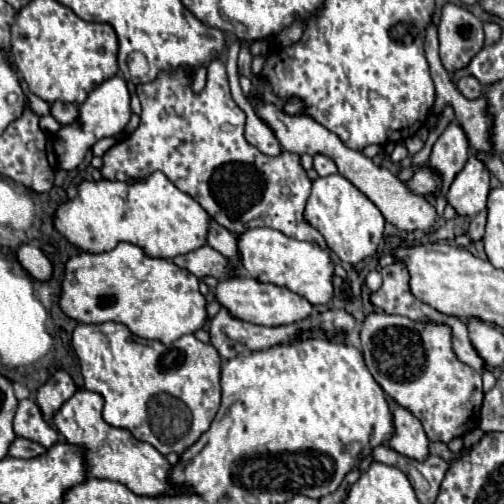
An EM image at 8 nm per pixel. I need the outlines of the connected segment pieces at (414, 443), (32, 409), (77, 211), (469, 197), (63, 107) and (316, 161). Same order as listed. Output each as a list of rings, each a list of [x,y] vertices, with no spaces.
[[[389,400],[393,406],[393,424],[395,424],[395,434],[389,440],[389,446],[411,458],[417,462],[423,462],[429,458],[429,440],[423,432],[423,426],[419,424],[419,420],[415,420],[415,416],[411,416],[411,412],[407,412],[405,408],[399,408],[393,400]]]
[[[21,400],[15,420],[13,420],[13,430],[17,436],[39,442],[45,448],[51,448],[53,444],[59,442],[59,432],[43,420],[39,406],[33,400]]]
[[[153,172],[147,180],[127,180],[127,182],[81,182],[79,196],[61,204],[55,214],[55,228],[75,246],[85,252],[109,252],[117,246],[117,242],[139,244],[149,256],[155,258],[175,258],[179,254],[187,254],[207,244],[207,234],[211,226],[211,216],[207,210],[193,200],[189,194],[179,190],[163,172]]]
[[[471,154],[465,168],[449,186],[445,198],[457,210],[457,214],[475,216],[487,206],[489,192],[489,168],[475,154]]]
[[[55,102],[51,104],[51,116],[59,120],[63,126],[69,126],[79,120],[79,106],[77,104],[65,104],[65,102]]]
[[[323,154],[313,156],[313,168],[317,170],[319,176],[329,176],[329,158]]]

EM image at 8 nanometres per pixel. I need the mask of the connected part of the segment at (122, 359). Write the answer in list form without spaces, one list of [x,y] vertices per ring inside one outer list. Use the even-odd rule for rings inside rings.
[[[103,322],[103,324],[79,324],[73,332],[73,348],[81,362],[85,388],[95,394],[101,394],[105,400],[103,418],[107,424],[129,430],[137,440],[149,442],[161,454],[169,452],[181,454],[183,450],[193,446],[203,432],[209,430],[209,424],[215,418],[221,402],[221,356],[211,344],[203,344],[193,334],[187,334],[167,348],[157,340],[147,340],[139,336],[125,338],[123,324]]]

